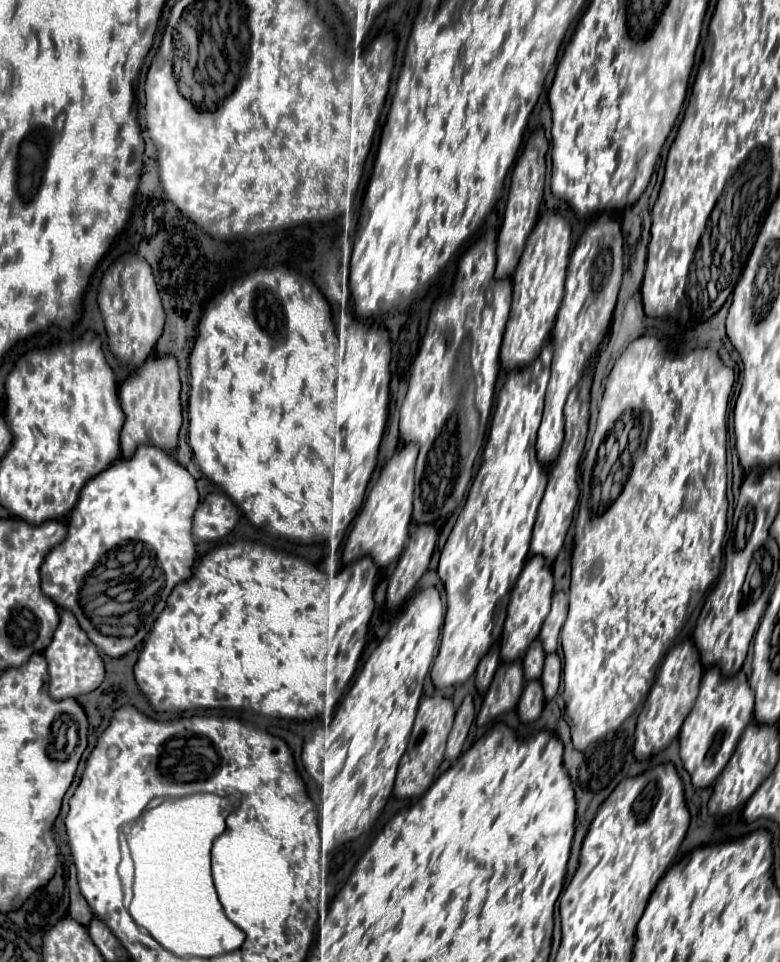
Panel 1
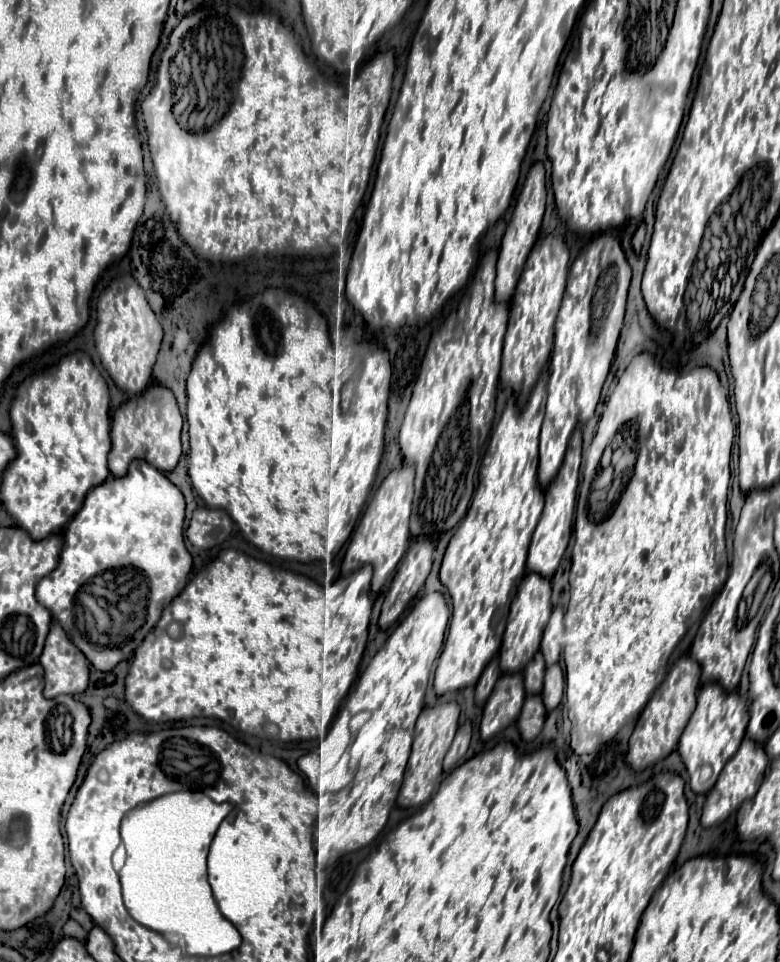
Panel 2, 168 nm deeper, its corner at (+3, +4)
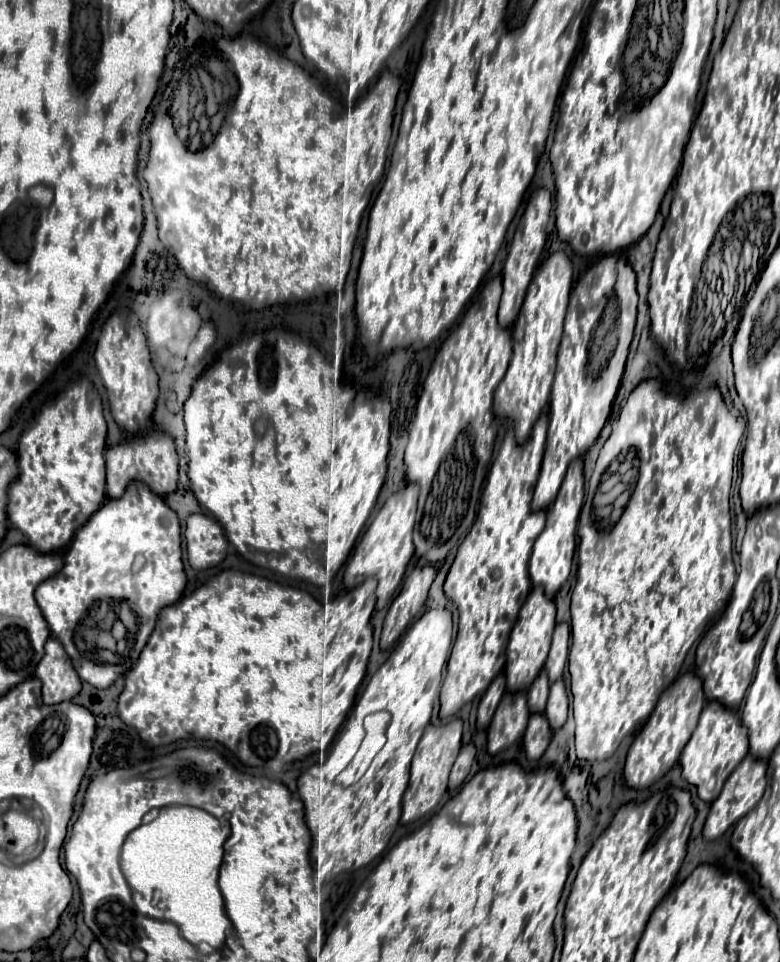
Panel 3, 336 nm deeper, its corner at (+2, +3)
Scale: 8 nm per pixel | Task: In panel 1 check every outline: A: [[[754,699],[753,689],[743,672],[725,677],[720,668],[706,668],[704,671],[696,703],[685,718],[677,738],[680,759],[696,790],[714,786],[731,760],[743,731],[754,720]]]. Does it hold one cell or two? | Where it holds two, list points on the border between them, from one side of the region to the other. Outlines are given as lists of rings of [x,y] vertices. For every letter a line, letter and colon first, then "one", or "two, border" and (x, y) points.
A: one

